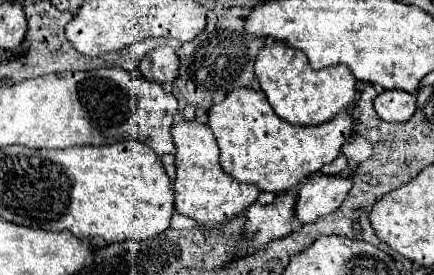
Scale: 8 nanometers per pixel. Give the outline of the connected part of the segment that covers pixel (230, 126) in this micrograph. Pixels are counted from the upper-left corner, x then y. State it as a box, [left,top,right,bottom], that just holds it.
[209,88,357,192]

